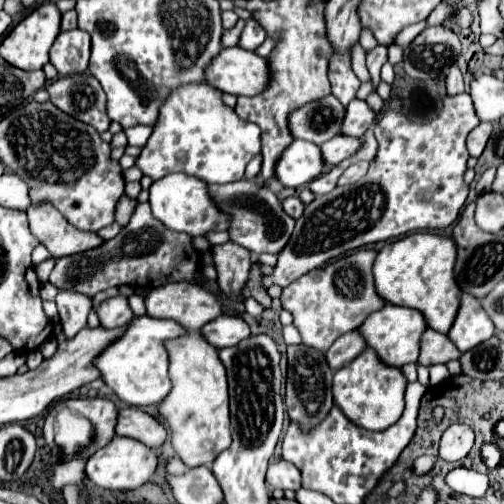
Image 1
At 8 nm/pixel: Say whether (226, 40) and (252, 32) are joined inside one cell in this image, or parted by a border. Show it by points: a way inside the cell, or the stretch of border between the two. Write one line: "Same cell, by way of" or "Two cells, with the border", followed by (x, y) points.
Two cells, with the border (238, 46), (240, 34), (242, 33), (246, 21)

